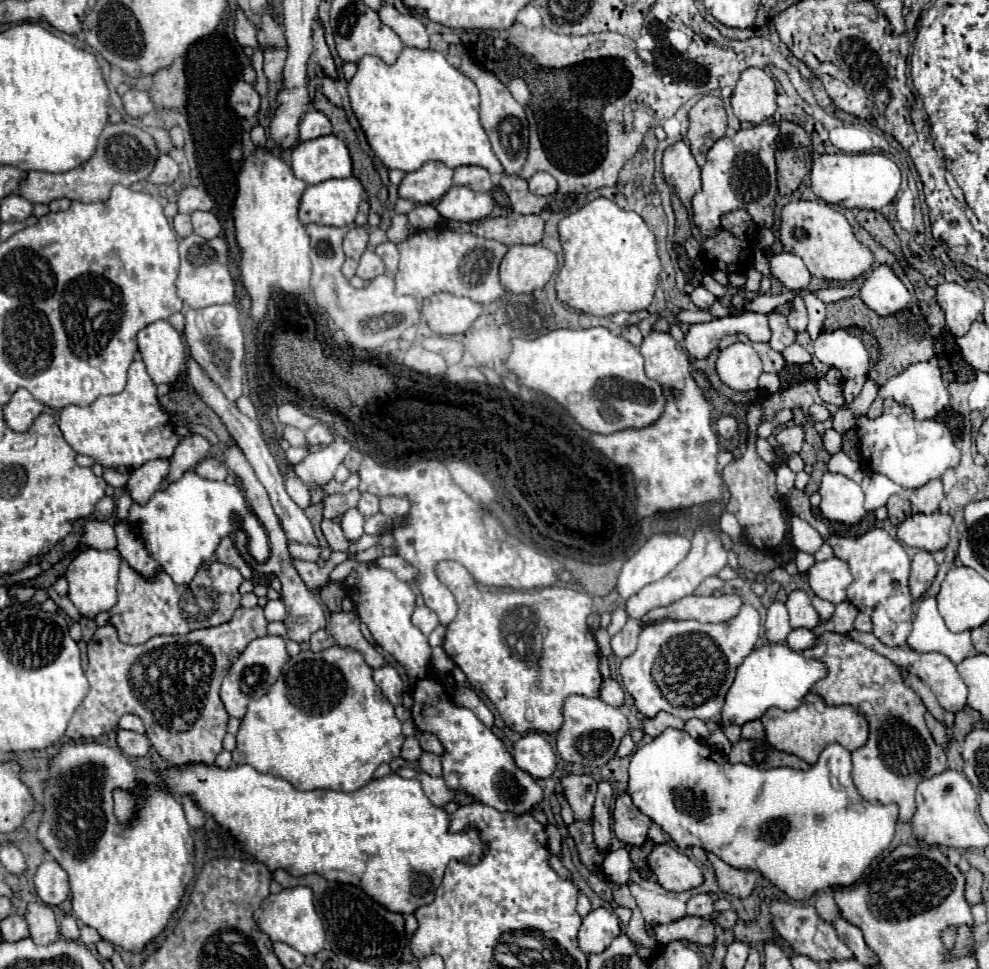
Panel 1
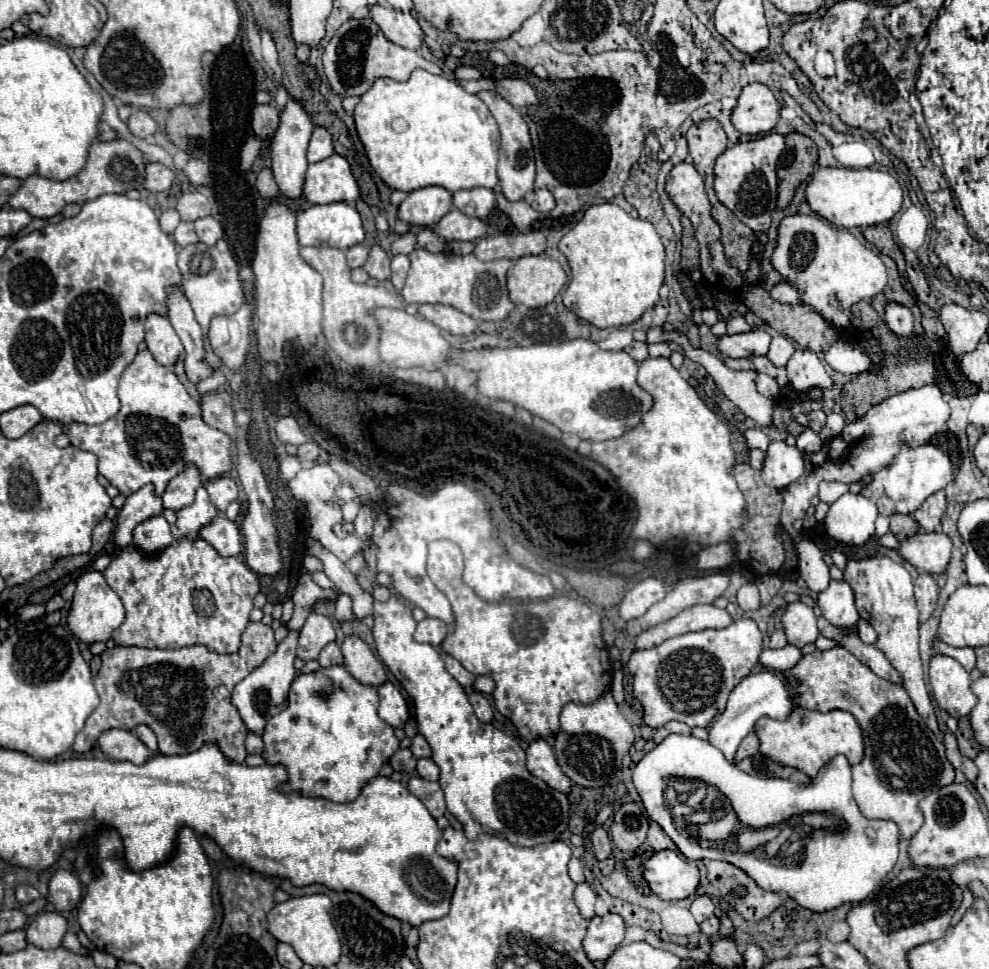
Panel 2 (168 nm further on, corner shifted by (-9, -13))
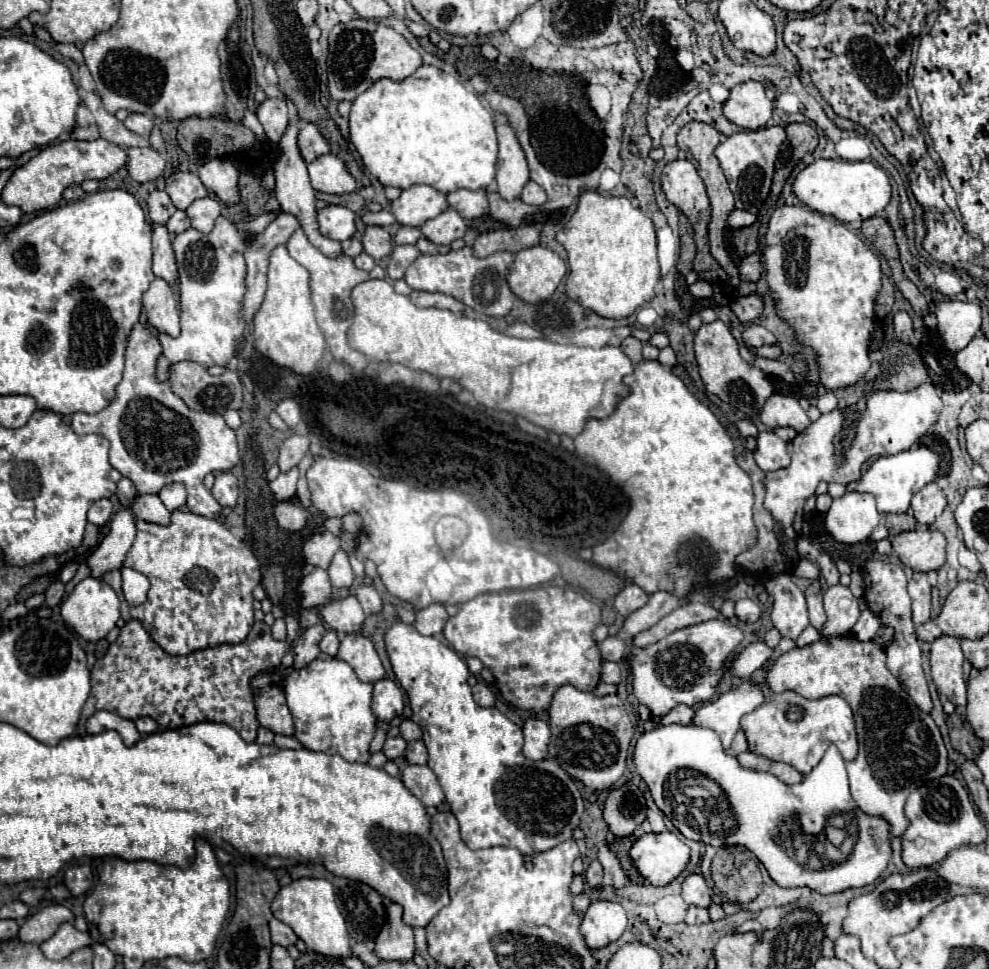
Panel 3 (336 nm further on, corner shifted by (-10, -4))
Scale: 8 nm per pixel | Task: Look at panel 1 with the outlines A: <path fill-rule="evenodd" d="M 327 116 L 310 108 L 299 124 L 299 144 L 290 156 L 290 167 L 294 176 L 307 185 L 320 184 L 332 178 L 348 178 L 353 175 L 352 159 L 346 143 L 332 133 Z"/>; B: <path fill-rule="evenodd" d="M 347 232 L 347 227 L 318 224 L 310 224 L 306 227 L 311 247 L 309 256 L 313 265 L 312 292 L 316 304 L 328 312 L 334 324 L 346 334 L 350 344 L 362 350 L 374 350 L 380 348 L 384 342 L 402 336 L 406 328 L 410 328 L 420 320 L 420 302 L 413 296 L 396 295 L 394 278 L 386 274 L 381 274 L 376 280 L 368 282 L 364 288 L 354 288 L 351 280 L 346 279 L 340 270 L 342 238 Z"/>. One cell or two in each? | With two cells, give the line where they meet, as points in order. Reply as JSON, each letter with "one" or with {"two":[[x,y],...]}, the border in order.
{"A":{"two":[[331,133],[315,137],[299,142]]},"B":"one"}

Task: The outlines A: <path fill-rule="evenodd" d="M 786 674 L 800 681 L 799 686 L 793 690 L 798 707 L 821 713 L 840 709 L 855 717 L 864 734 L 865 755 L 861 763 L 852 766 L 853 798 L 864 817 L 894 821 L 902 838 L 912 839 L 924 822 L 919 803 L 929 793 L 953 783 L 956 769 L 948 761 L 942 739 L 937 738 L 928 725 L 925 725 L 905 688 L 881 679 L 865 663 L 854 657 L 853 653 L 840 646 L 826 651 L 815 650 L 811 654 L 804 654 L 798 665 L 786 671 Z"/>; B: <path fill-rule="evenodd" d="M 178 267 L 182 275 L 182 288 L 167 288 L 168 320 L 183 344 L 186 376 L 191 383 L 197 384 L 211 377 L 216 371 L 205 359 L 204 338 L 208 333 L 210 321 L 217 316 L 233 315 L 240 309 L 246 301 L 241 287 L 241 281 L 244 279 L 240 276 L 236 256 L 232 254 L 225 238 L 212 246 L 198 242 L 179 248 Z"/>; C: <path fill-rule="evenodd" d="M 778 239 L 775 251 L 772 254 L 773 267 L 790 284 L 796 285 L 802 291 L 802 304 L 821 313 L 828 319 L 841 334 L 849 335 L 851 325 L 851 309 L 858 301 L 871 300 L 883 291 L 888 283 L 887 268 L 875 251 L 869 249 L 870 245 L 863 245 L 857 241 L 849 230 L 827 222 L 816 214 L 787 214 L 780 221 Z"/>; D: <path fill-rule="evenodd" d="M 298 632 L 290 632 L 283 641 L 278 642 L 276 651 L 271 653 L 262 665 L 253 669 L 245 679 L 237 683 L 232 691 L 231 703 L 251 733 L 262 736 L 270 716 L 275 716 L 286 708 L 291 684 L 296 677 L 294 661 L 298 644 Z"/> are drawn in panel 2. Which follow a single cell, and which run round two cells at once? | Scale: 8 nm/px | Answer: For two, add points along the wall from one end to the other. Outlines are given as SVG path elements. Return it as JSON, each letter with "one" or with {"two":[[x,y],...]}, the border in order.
{"A":"one","B":{"two":[[182,288],[182,293],[192,308],[194,319],[204,334]]},"C":"one","D":"one"}

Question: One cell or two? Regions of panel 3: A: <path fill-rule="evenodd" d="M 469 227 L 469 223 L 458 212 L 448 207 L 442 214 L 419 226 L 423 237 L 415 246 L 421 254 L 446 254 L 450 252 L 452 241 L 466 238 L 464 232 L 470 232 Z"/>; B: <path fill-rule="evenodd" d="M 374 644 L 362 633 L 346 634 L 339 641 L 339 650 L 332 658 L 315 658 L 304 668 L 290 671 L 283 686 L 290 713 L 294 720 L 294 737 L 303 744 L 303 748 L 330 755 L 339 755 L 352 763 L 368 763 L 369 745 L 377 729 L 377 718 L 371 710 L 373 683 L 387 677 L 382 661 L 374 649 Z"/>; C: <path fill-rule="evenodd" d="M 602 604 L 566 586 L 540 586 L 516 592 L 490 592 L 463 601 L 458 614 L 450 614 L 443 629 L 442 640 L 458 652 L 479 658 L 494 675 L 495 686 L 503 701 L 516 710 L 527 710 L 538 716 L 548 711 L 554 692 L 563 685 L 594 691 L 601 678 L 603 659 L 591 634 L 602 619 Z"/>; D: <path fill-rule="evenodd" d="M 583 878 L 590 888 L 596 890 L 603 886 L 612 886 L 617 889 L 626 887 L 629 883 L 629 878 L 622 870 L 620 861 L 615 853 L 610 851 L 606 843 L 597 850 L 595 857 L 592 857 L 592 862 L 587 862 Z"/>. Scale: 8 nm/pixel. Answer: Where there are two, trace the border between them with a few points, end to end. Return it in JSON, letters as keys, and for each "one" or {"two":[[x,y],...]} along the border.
{"A":{"two":[[423,237],[437,244],[449,245]]},"B":{"two":[[335,657],[343,659],[361,681],[372,683]]},"C":"one","D":{"two":[[595,856],[602,868],[603,885]]}}

